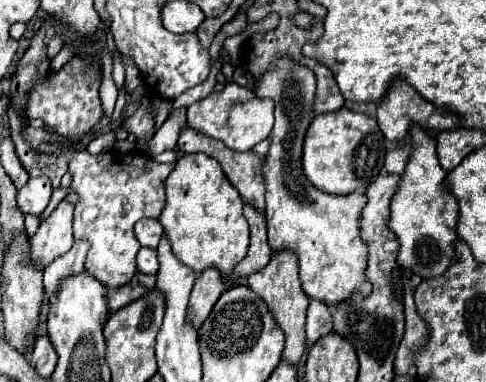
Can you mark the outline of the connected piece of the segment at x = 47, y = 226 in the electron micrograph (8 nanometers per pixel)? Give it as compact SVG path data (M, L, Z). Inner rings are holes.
M61 202L29 238L31 242L31 262L35 268L47 268L55 258L65 254L73 246L73 204Z

